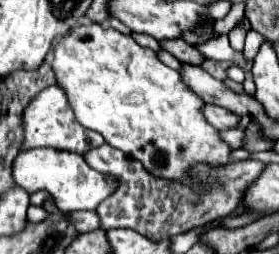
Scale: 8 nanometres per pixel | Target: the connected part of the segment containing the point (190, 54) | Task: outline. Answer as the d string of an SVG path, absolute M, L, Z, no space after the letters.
M181 38L161 40L159 44L161 44L161 48L163 48L163 50L171 52L177 60L185 60L185 62L191 62L191 64L195 64L195 66L199 66L199 64L205 60L205 58L203 58L203 54L199 54L191 44L187 44L187 42L185 42L185 40L181 40Z

